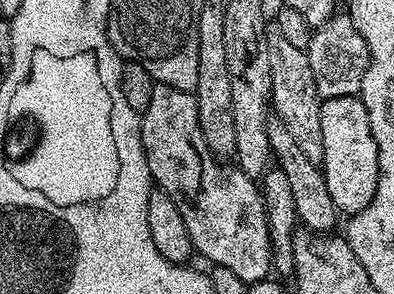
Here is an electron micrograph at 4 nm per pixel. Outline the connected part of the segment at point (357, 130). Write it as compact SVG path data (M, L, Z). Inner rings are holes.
M354 95L325 99L320 104L322 113L322 170L326 177L326 189L334 197L337 212L351 217L356 215L374 197L378 185L378 145L374 133L370 133L370 117L366 105Z

